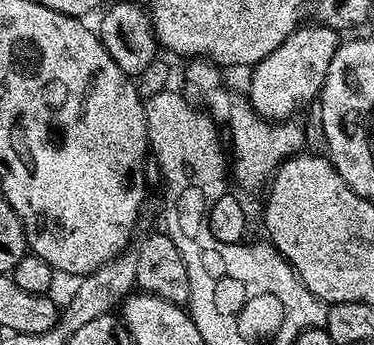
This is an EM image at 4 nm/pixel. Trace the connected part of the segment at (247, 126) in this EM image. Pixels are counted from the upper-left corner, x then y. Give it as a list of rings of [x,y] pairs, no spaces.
[[[249,101],[234,102],[230,106],[230,142],[234,145],[232,154],[232,178],[239,182],[246,190],[261,191],[267,185],[268,179],[274,171],[288,158],[303,149],[302,141],[306,134],[298,120],[283,120],[271,122],[268,118],[261,118],[250,107]]]

